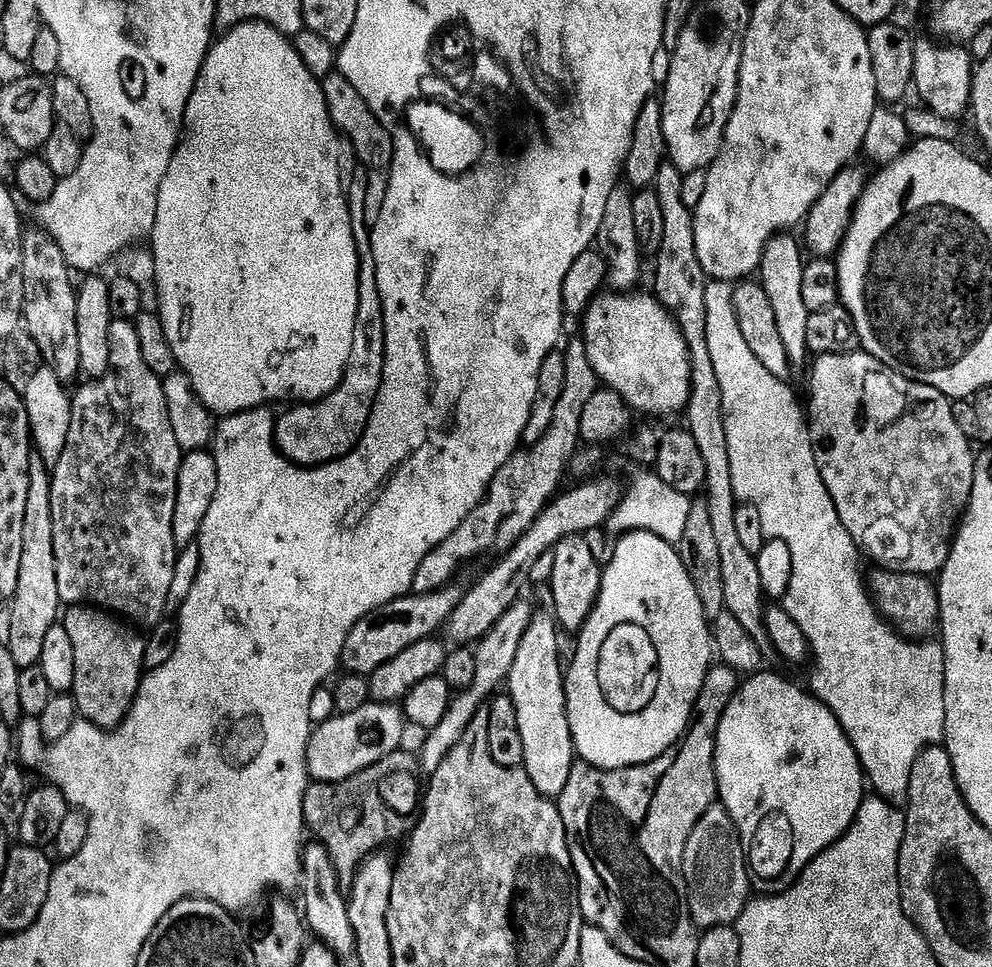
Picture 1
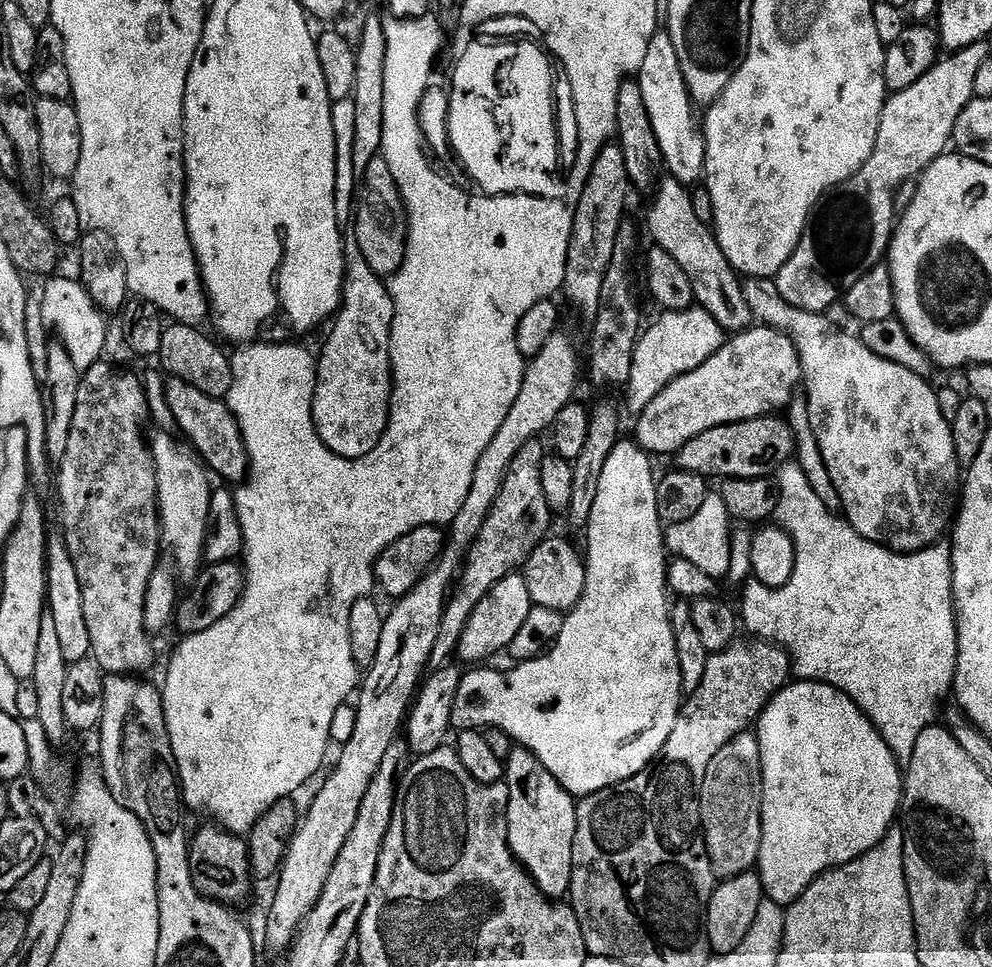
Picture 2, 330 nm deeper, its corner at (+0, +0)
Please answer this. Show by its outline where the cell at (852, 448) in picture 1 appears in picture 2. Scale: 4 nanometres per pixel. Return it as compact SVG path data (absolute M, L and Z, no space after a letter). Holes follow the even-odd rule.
M750 276L743 281L746 302L752 311L753 321L769 328L778 328L786 333L794 342L794 346L800 355L800 374L802 377L802 388L806 393L808 410L810 412L810 425L813 426L814 436L817 438L822 458L825 460L826 470L829 471L830 478L838 490L838 498L842 509L843 519L852 525L854 531L862 538L866 538L875 544L881 544L884 548L890 548L894 552L921 552L923 548L937 543L940 536L949 531L954 520L954 513L958 508L958 493L962 488L962 465L954 454L954 440L952 438L952 426L947 418L938 410L938 398L936 388L928 385L929 381L925 377L914 374L906 370L906 366L898 366L898 362L886 362L886 358L878 358L878 354L870 354L866 346L862 346L859 335L843 332L836 324L831 324L827 315L818 312L807 312L801 308L790 306L786 298L780 296L780 291L776 288L775 279L767 276Z

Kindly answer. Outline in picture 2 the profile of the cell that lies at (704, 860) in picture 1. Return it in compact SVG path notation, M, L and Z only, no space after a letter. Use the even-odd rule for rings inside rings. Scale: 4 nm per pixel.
M749 730L730 738L714 758L710 758L710 766L706 766L706 774L702 778L698 789L698 807L700 810L700 826L704 834L704 849L708 852L708 861L717 877L727 878L730 876L740 876L743 872L753 871L757 867L760 859L760 843L762 842L762 818L760 817L760 743L755 731Z

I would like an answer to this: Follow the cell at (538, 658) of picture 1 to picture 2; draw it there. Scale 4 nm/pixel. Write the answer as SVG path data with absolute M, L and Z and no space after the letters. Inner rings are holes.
M513 747L504 769L508 785L508 845L543 896L564 898L572 886L576 805L572 793L538 762L529 748Z

